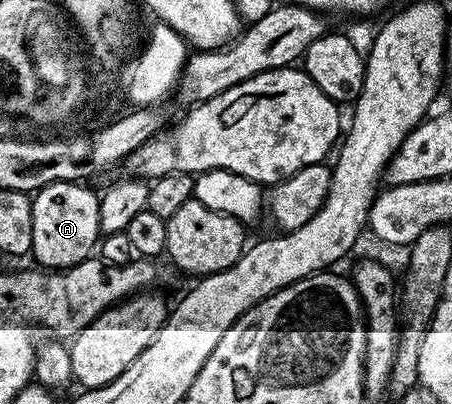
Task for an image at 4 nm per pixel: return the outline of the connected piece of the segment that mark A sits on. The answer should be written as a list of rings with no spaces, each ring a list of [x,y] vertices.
[[[56,180],[54,184],[41,188],[32,197],[33,207],[33,246],[32,258],[38,260],[40,267],[45,270],[64,270],[73,267],[74,264],[90,259],[89,252],[98,247],[99,237],[102,235],[99,226],[99,202],[100,195],[89,189],[90,185],[76,180]]]

